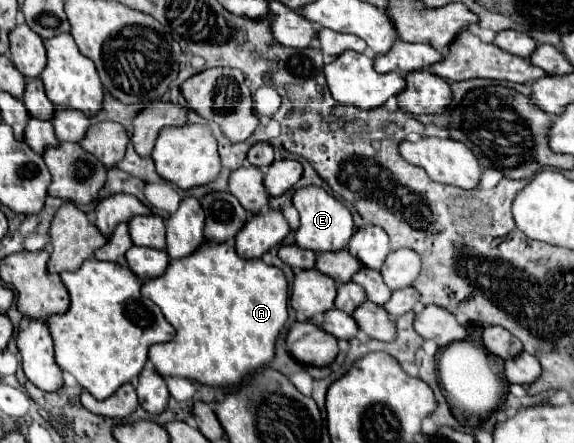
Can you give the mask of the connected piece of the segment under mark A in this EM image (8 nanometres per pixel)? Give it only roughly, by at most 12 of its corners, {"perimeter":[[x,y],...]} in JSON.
{"perimeter":[[229,242],[141,294],[177,330],[163,378],[239,386],[269,366],[287,278]]}

